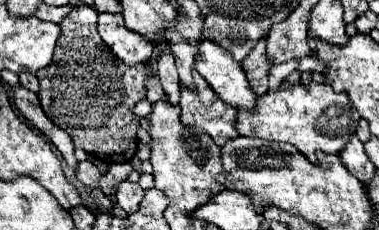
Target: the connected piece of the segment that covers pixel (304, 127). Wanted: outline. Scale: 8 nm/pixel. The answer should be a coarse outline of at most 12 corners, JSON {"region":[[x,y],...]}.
{"region":[[280,87],[238,111],[244,137],[292,143],[310,163],[358,127],[346,93]]}

